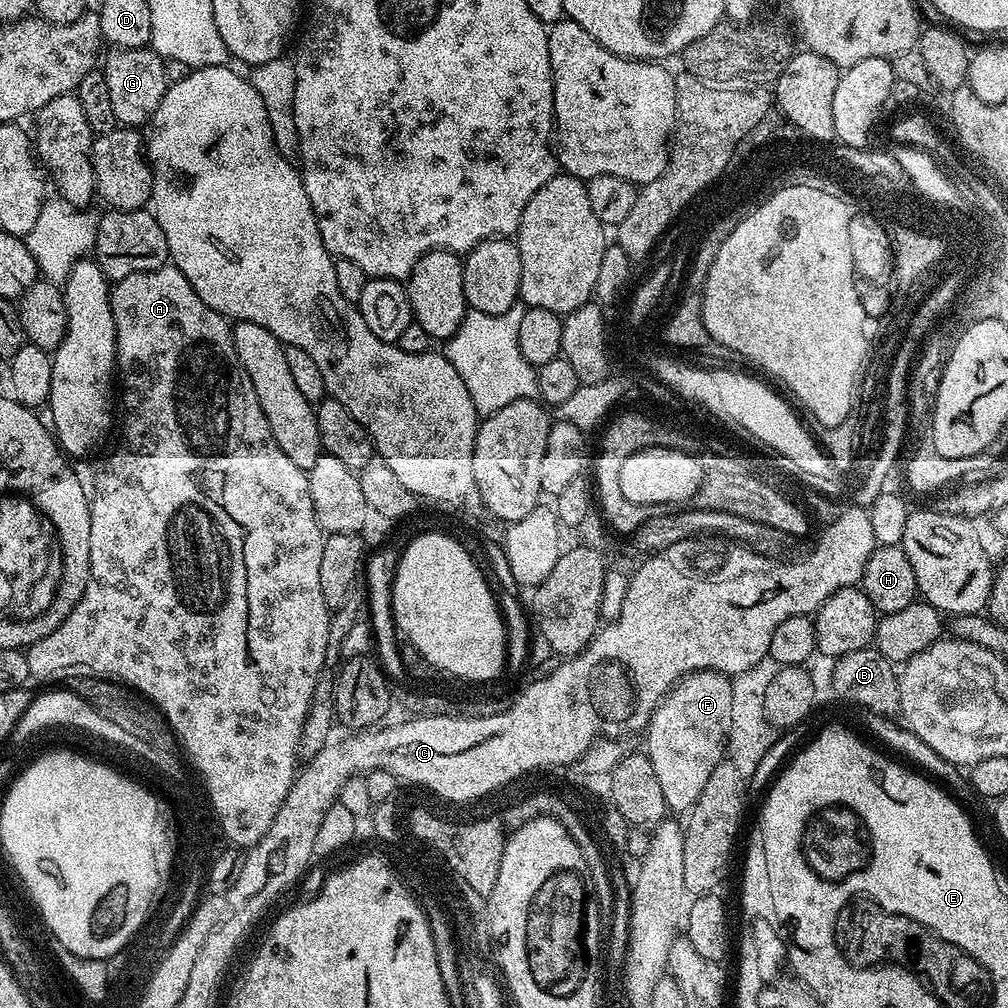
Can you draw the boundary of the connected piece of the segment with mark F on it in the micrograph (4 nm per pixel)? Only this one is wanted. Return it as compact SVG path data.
M692 672L668 691L650 718L646 729L646 737L648 736L646 755L654 768L654 773L658 776L667 807L673 813L691 812L698 794L702 794L702 786L706 786L710 774L714 774L714 766L718 766L718 762L724 759L728 744L731 697L732 682L723 672Z

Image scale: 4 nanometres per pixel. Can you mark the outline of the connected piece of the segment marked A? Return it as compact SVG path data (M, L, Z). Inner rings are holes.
M165 266L142 274L130 274L127 278L115 281L111 285L110 291L112 294L114 326L116 327L116 372L118 373L119 387L120 384L124 387L124 429L120 432L120 445L105 458L104 465L101 466L100 473L96 476L96 493L93 491L90 496L92 505L90 574L92 577L88 580L84 597L80 599L78 606L74 606L74 610L70 610L70 614L61 622L58 630L46 634L46 638L34 642L26 649L28 674L33 681L68 680L71 676L74 676L73 678L96 677L119 682L128 688L129 686L137 688L145 696L141 696L145 701L151 702L159 709L160 715L164 717L167 726L175 732L177 741L182 745L183 751L185 753L188 751L193 766L200 771L200 776L204 779L202 788L206 793L207 803L210 805L212 812L216 811L216 816L220 819L220 828L224 831L225 838L229 840L228 844L240 850L247 850L254 847L263 838L266 830L270 830L270 822L274 822L274 814L278 814L278 810L290 790L292 781L298 775L296 760L298 761L300 756L302 730L312 705L316 683L320 681L320 677L326 668L324 659L326 658L326 646L328 645L328 621L330 619L330 602L322 594L322 550L324 549L326 534L318 526L318 518L314 514L314 502L310 498L308 473L305 469L294 466L294 462L290 462L290 458L286 458L286 454L282 454L282 446L278 446L278 442L270 430L270 422L266 422L266 414L262 414L258 394L254 394L254 386L250 382L242 362L238 362L238 354L234 350L232 328L229 321L221 316L219 312L215 312L210 306L206 306L206 302L202 302L202 298L198 298L194 286L190 286L190 282L186 282L186 278L180 274L175 266Z

